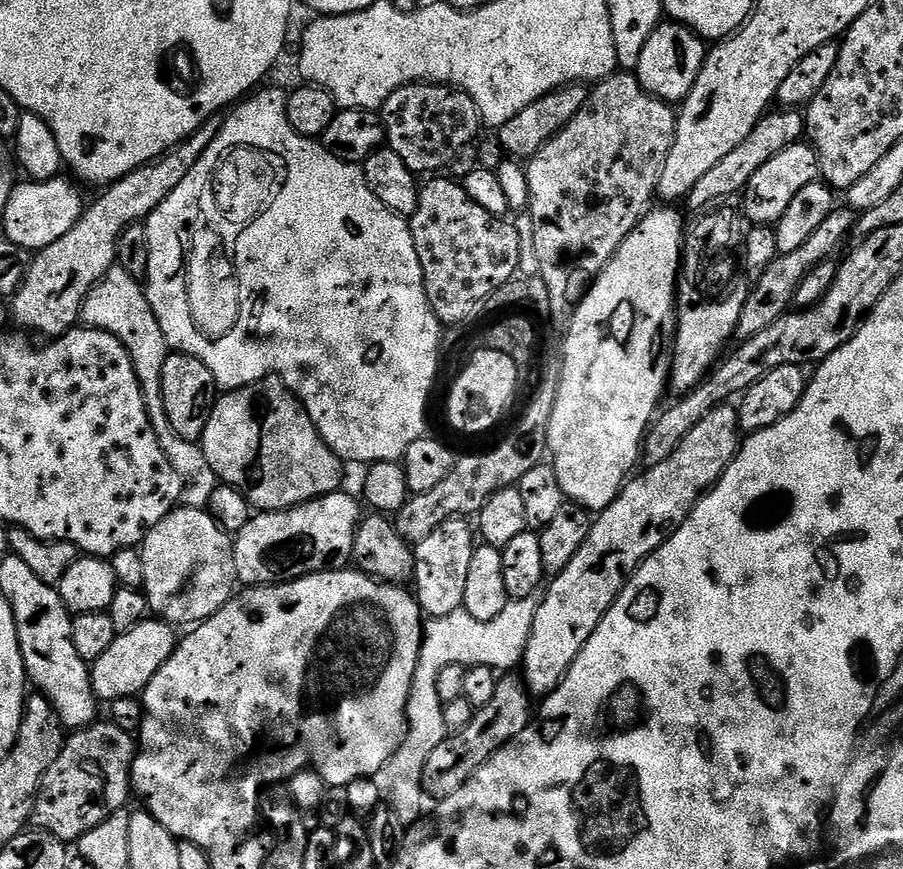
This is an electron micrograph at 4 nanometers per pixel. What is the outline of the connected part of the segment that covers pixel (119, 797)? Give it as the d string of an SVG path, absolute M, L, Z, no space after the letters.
M97 722L88 728L73 731L64 741L64 749L54 758L54 762L46 770L46 774L40 783L40 790L36 793L36 804L32 807L31 823L39 831L48 832L61 842L78 842L82 834L94 830L110 814L121 811L124 803L130 796L130 773L132 761L136 759L138 751L137 741L133 733L126 730L118 730L110 722Z

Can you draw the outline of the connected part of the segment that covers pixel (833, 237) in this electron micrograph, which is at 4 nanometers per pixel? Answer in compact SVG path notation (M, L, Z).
M847 206L833 207L830 215L818 225L818 230L814 230L814 234L810 234L810 238L806 238L806 242L802 242L798 250L790 250L790 254L776 256L774 262L766 266L766 274L762 274L762 278L758 278L751 285L746 302L742 306L742 318L738 318L736 336L747 338L778 322L778 318L782 318L793 307L795 292L804 276L815 270L820 263L836 256L834 254L839 250L840 243L847 238L848 232L850 236L855 229L857 217L857 213Z

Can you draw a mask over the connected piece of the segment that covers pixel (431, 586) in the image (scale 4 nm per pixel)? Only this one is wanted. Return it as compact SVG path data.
M464 518L447 520L434 530L434 534L422 538L422 542L415 545L416 564L412 567L411 583L416 584L414 595L425 617L454 614L464 607L470 558L478 546L477 541L472 541L473 525L471 528L468 524L471 523Z

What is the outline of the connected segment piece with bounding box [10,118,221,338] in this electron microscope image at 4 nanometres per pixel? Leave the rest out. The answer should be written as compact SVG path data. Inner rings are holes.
M207 120L195 134L183 140L177 148L161 156L151 164L143 164L138 170L126 174L116 183L107 185L96 201L89 203L74 222L74 230L62 234L58 242L46 246L32 257L26 278L16 295L11 297L10 312L21 329L33 328L44 338L55 338L77 327L82 316L84 299L90 290L116 264L118 241L128 225L147 221L148 215L182 183L182 178L198 166L198 158L214 142L221 121Z

